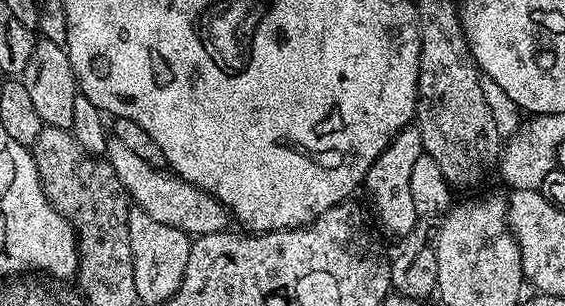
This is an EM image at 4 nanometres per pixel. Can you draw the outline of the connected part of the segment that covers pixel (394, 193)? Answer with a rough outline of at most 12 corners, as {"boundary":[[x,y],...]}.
{"boundary":[[404,130],[372,161],[364,192],[384,234],[405,241],[420,218],[412,168],[423,153]]}

